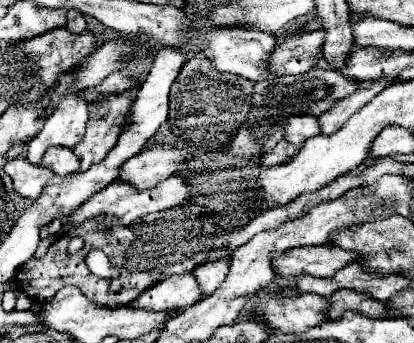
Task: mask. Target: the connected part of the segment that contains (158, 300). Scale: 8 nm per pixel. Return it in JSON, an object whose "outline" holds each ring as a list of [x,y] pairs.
{"outline":[[[170,275],[164,281],[152,285],[152,289],[146,289],[136,297],[134,303],[136,309],[184,309],[200,301],[200,289],[196,285],[194,275]]]}

